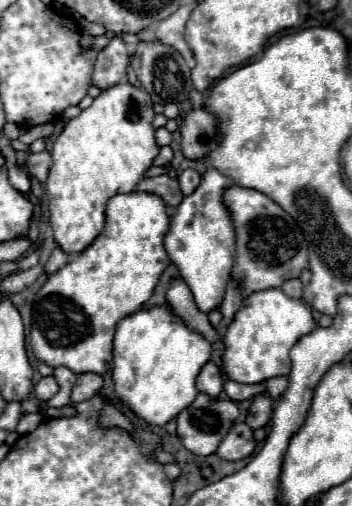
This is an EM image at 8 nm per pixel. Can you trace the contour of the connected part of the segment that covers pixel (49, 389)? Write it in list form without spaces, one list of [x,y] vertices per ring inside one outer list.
[[[43,377],[33,389],[33,393],[39,401],[49,401],[57,391],[59,391],[59,385],[57,385],[55,377]]]

